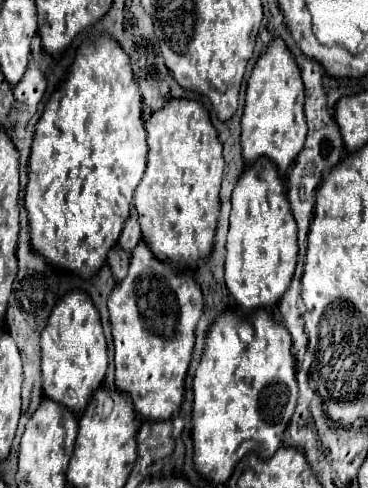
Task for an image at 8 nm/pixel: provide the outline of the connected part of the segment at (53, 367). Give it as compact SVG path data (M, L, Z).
M72 291L56 303L42 331L42 381L46 397L70 407L76 415L84 411L92 393L102 385L108 367L106 339L98 309L84 291Z

